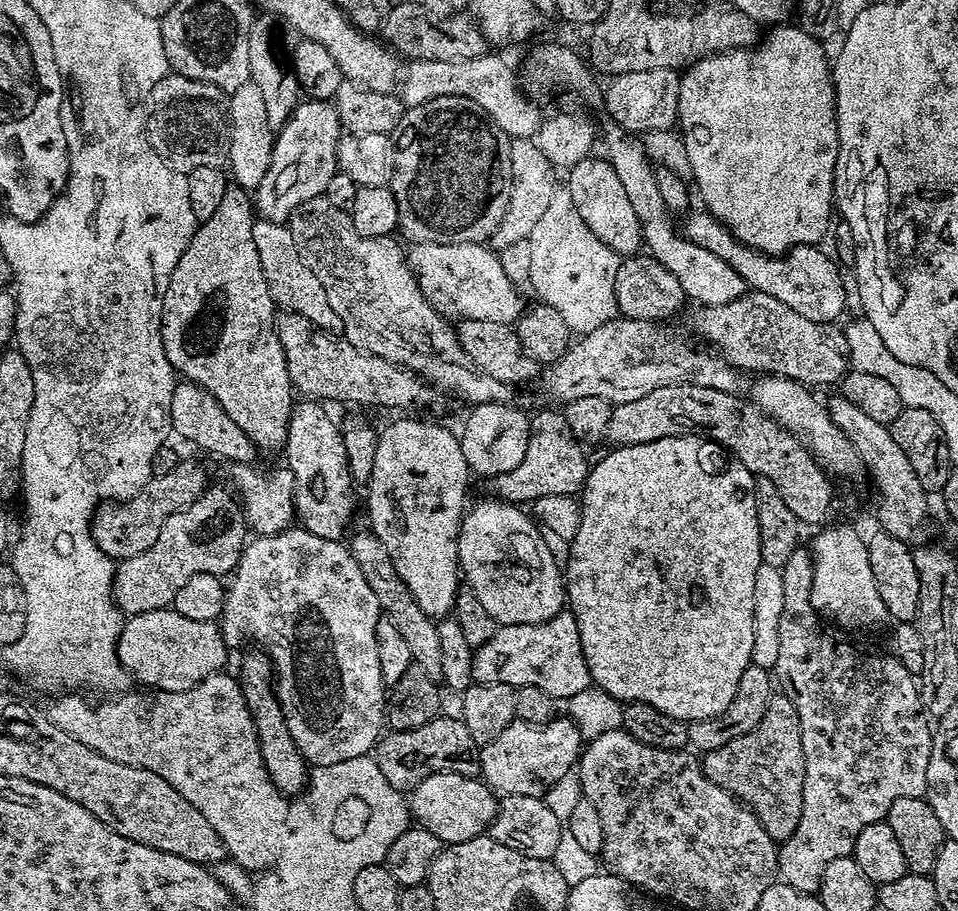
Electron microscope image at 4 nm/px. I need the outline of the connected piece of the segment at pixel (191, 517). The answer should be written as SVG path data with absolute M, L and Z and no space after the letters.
M209 487L189 508L166 518L166 526L162 526L162 534L158 534L150 550L129 560L119 561L116 578L112 581L112 599L121 612L128 616L137 616L150 610L171 608L174 594L178 594L178 590L182 590L182 585L189 578L194 578L194 574L214 574L224 578L235 569L240 555L244 553L250 529L243 511L238 507L237 497L227 487L225 488Z

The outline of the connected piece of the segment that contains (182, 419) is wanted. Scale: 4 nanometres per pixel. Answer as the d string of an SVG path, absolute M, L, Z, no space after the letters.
M187 382L177 383L172 401L170 402L170 418L172 419L172 432L180 435L182 439L189 440L192 444L197 444L200 448L205 448L208 452L213 452L216 456L228 460L232 464L252 464L258 450L238 430L238 426L230 419L230 414L218 406L218 402L204 388L196 384Z

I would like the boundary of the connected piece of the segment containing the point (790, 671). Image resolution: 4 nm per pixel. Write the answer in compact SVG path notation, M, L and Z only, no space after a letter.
M801 546L780 569L783 605L774 680L779 691L794 702L794 710L798 710L806 778L798 830L779 845L776 866L783 883L799 892L816 894L828 863L834 858L851 856L854 842L866 826L884 820L897 798L925 795L926 766L930 766L934 728L931 723L928 725L930 716L922 692L916 689L917 677L908 672L900 659L895 655L863 656L856 652L854 645L839 640L837 629L825 623L814 610L810 602L814 578L812 562L811 551Z

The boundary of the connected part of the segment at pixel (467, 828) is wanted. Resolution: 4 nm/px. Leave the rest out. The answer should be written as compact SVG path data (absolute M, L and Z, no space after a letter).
M430 774L410 792L410 812L415 823L430 830L441 845L466 842L475 836L485 835L486 829L496 816L497 793L493 792L483 779L462 774Z

